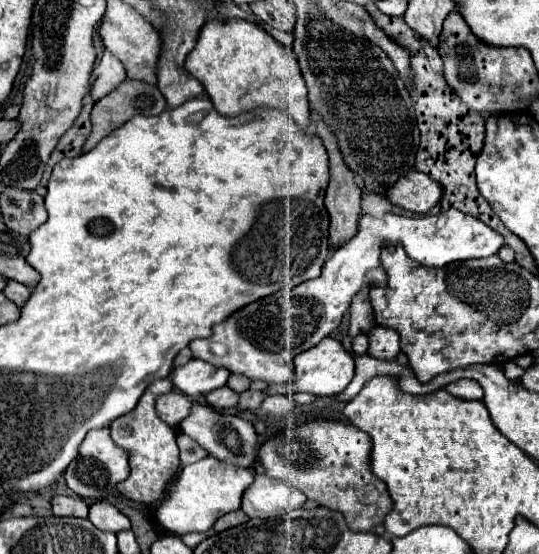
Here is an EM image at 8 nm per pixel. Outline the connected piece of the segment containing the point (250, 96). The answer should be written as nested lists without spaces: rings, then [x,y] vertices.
[[[208,20],[198,34],[194,50],[188,54],[184,68],[202,82],[214,108],[222,116],[266,106],[288,114],[300,130],[310,128],[308,90],[296,56],[264,28],[258,28],[258,24],[250,24],[248,20],[230,20],[230,24]]]

